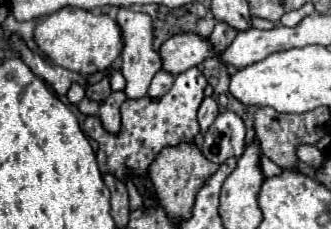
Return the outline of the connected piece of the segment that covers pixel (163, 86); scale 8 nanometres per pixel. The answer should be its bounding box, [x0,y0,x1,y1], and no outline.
[149,72,173,98]

